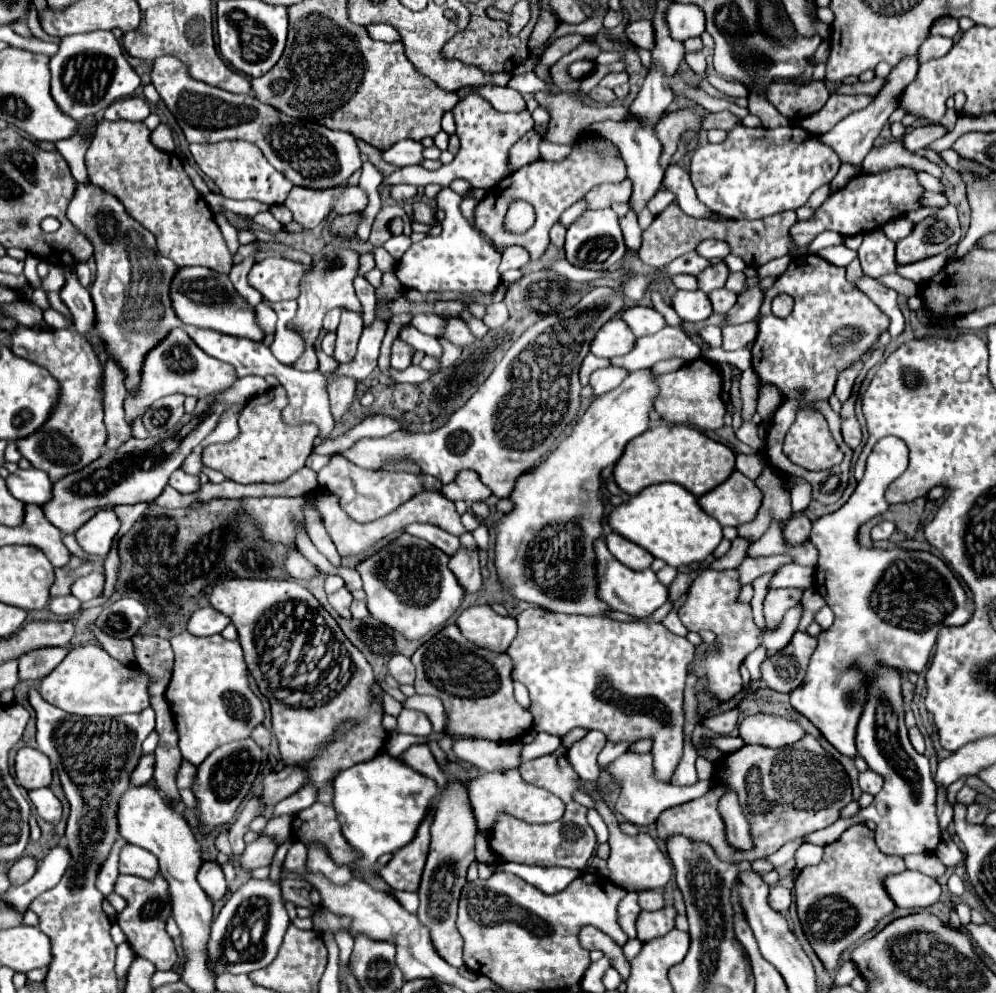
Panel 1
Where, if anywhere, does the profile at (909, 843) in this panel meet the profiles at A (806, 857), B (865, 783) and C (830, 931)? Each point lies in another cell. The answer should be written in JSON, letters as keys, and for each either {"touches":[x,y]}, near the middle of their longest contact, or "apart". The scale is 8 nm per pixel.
{"A":{"touches":[815,843]},"B":{"touches":[881,777]},"C":{"touches":[882,851]}}

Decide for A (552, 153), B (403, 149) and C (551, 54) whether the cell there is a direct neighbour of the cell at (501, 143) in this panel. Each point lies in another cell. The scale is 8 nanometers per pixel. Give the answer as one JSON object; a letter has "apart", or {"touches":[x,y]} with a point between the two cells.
{"A":"apart","B":{"touches":[408,165]},"C":"apart"}

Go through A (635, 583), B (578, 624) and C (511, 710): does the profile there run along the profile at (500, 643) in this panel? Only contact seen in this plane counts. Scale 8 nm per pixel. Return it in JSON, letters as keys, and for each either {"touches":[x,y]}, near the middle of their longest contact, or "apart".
{"A":"apart","B":{"touches":[515,635]},"C":{"touches":[474,643]}}

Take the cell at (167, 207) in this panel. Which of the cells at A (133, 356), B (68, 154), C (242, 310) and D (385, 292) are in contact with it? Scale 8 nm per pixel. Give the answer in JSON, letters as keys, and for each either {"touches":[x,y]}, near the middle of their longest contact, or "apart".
{"A":{"touches":[136,220]},"B":{"touches":[84,159]},"C":{"touches":[205,266]},"D":"apart"}

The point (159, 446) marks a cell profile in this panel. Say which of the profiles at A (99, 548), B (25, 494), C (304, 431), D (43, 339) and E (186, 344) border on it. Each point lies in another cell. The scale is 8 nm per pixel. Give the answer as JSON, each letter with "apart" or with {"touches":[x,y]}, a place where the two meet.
{"A":{"touches":[92,518]},"B":{"touches":[51,496]},"C":{"touches":[255,396]},"D":{"touches":[80,469]},"E":{"touches":[219,393]}}

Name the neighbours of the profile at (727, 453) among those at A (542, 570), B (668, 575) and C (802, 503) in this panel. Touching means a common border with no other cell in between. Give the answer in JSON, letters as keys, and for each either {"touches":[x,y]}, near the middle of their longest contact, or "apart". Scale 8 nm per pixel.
{"A":{"touches":[628,443]},"B":"apart","C":"apart"}

